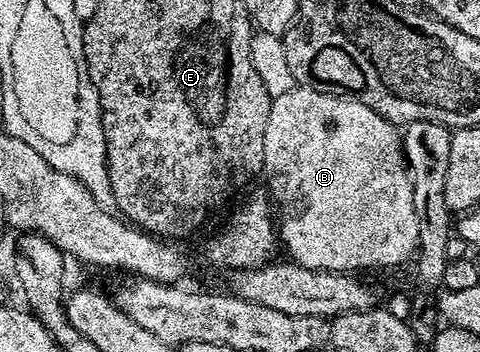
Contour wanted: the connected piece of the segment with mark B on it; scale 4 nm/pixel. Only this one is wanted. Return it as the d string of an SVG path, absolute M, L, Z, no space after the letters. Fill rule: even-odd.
M294 87L282 95L272 98L270 107L270 119L266 119L266 131L264 132L264 172L263 176L268 177L268 189L271 200L274 202L275 212L278 214L278 241L281 246L288 248L287 256L296 264L307 269L324 269L327 273L351 273L355 274L356 269L388 269L391 265L400 265L408 256L411 258L417 252L420 243L420 232L418 231L418 215L414 215L414 191L412 190L412 181L408 178L408 170L402 152L402 137L398 132L397 126L387 121L382 115L378 115L370 107L366 107L360 101L351 95L337 95L332 91L321 91L318 89L306 89L303 87Z

